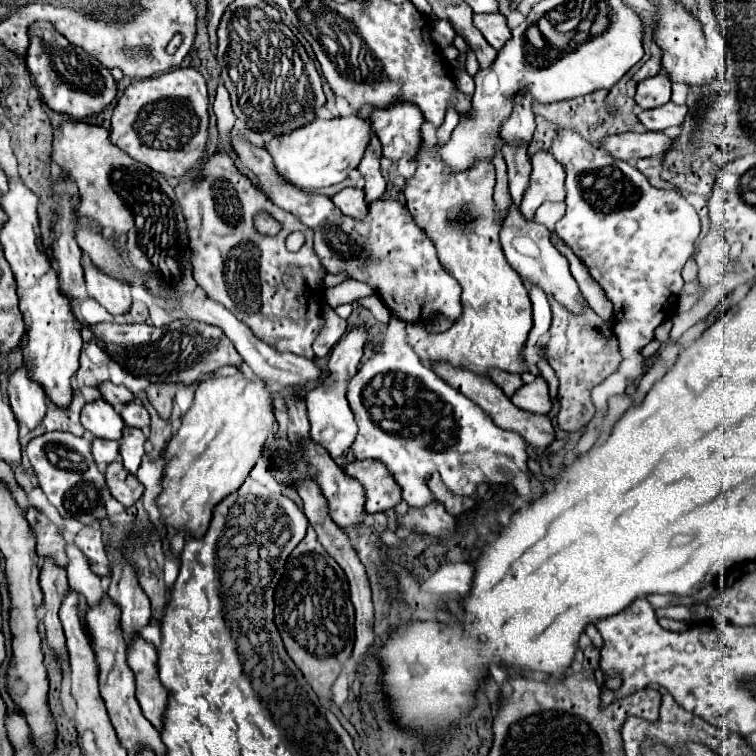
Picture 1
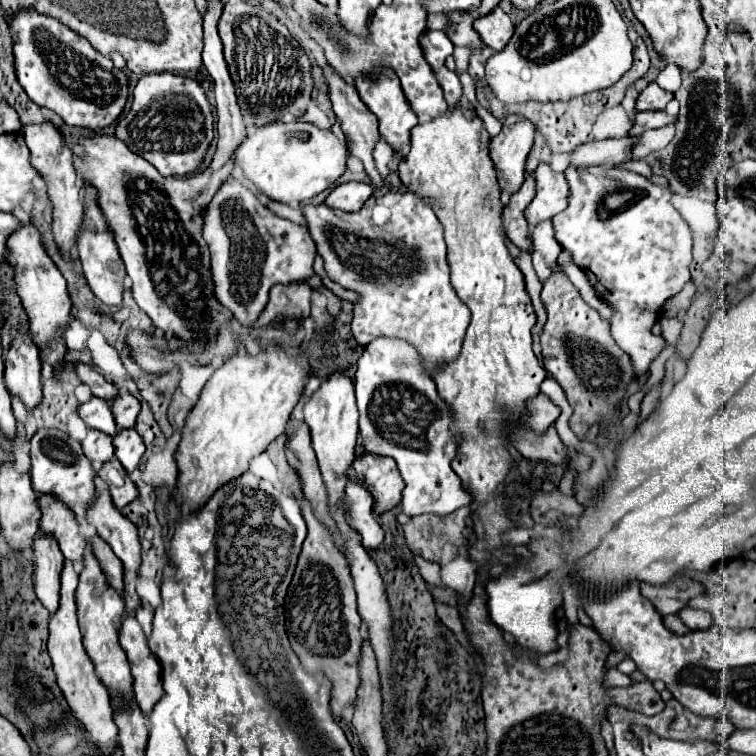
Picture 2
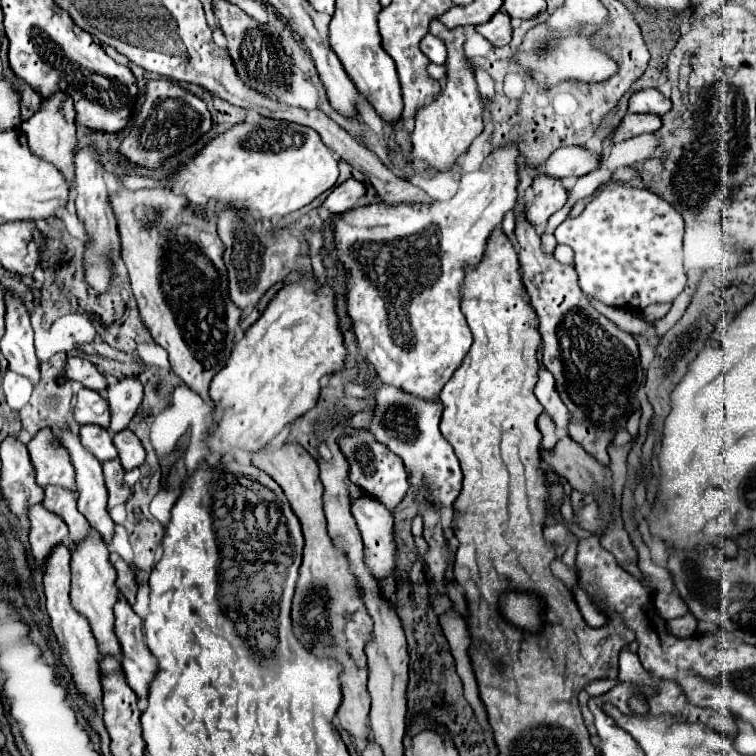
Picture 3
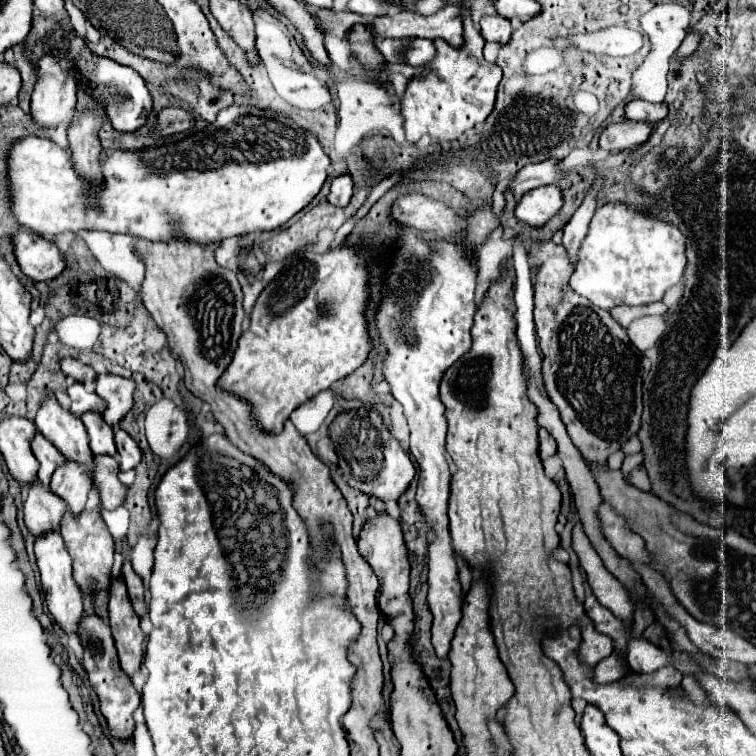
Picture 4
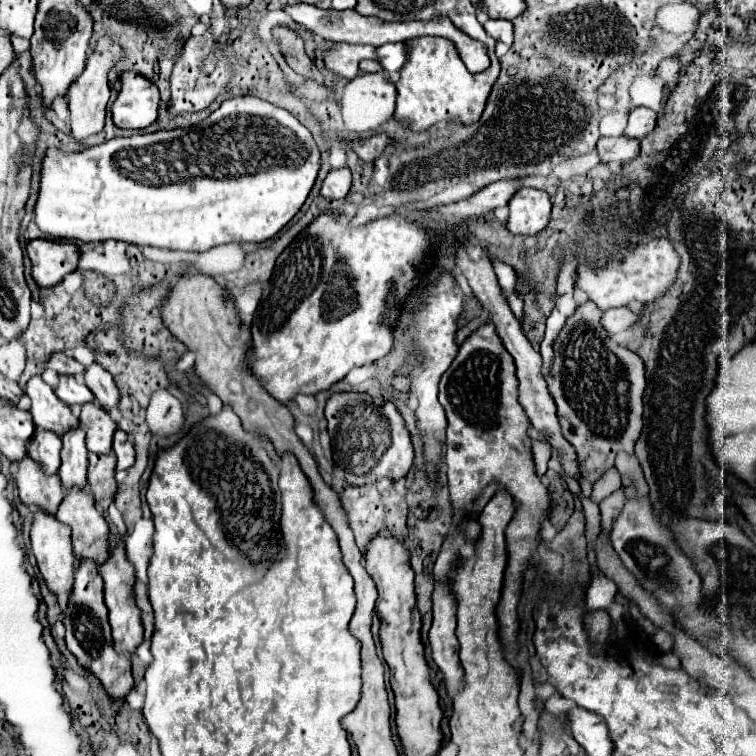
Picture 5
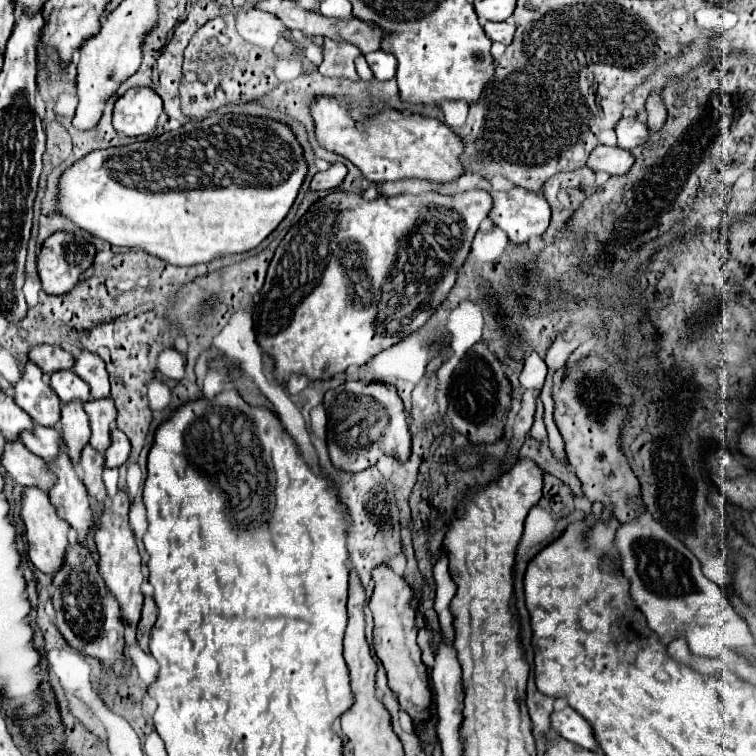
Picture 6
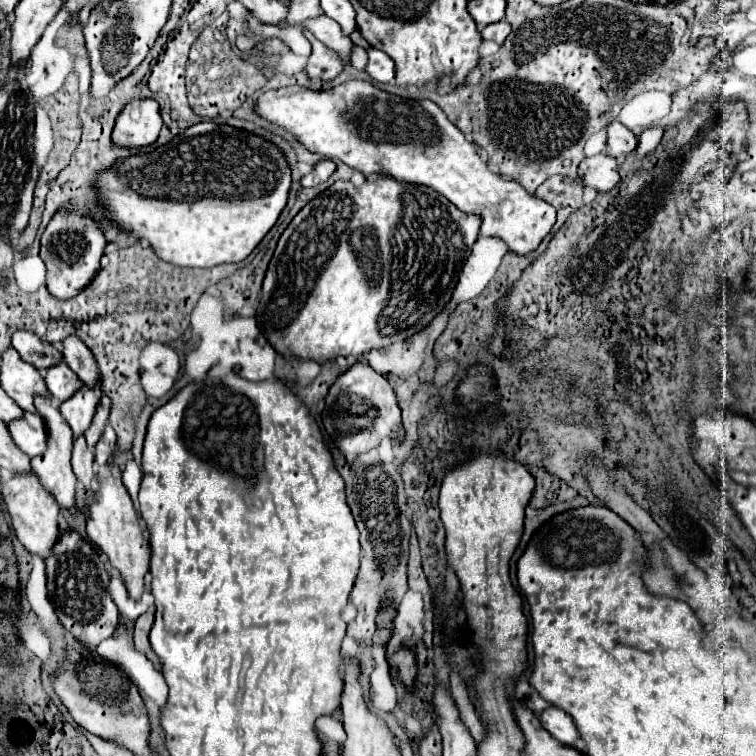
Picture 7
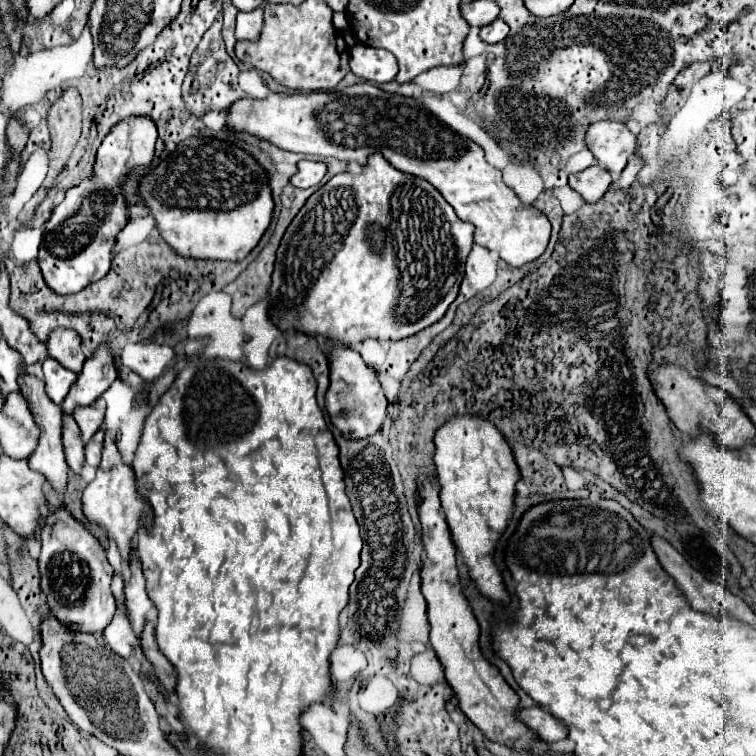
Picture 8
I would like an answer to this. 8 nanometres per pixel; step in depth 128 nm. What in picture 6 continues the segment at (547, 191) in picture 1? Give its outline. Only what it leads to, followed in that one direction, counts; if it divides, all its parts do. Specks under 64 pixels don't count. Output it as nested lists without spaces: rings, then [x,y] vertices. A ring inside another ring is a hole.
[[[480,182],[478,188],[492,194],[494,208],[490,218],[514,244],[524,244],[530,240],[530,236],[542,236],[548,228],[550,206],[544,196],[520,186],[508,192],[496,192],[488,182]]]

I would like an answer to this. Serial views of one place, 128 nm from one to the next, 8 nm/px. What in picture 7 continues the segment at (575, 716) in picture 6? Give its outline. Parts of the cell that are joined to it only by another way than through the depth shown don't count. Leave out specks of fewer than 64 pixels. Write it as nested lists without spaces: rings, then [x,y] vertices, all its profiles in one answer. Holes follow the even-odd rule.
[[[550,706],[548,710],[544,710],[540,714],[540,722],[562,744],[566,744],[566,746],[580,746],[580,748],[584,746],[584,742],[578,736],[578,728],[576,728],[574,720],[564,710],[560,710],[556,706]]]

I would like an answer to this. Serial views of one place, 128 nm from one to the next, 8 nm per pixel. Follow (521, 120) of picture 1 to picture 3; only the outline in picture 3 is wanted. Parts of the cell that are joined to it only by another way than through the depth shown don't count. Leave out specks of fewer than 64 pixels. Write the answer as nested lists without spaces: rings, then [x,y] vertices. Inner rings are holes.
[[[512,142],[494,148],[478,170],[462,174],[458,192],[446,202],[374,202],[332,218],[332,242],[338,250],[340,262],[348,270],[346,300],[352,330],[358,346],[384,382],[402,386],[412,396],[422,396],[426,400],[438,398],[442,386],[452,378],[468,354],[472,334],[460,310],[460,284],[464,280],[462,266],[478,264],[490,232],[494,226],[502,224],[504,214],[516,206],[520,184],[518,156],[520,152]]]

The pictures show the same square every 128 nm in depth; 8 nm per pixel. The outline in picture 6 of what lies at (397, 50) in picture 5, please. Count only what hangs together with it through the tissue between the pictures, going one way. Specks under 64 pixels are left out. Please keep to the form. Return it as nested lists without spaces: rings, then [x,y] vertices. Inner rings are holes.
[[[376,50],[366,54],[366,60],[374,72],[374,76],[378,76],[380,80],[390,80],[396,74],[396,58],[392,52],[384,52],[384,50]]]

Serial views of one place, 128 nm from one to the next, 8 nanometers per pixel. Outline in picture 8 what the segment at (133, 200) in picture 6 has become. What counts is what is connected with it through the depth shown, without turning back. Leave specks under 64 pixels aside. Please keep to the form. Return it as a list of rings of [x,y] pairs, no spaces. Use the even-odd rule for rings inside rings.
[[[190,136],[182,140],[174,154],[168,154],[160,166],[148,170],[144,178],[140,178],[138,196],[154,216],[160,238],[172,248],[172,252],[196,260],[244,260],[260,242],[274,212],[268,172],[246,150],[210,136]]]

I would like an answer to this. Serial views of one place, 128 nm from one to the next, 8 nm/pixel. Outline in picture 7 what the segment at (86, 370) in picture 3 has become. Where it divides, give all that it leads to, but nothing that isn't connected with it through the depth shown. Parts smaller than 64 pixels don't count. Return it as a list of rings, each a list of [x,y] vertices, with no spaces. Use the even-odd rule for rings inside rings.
[[[16,332],[12,336],[12,346],[18,350],[22,360],[34,364],[36,368],[50,368],[62,362],[62,352],[52,344],[40,340],[34,332]]]

